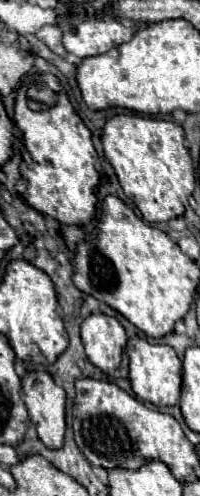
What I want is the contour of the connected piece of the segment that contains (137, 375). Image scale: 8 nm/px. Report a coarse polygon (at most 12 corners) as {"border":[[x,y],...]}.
{"border":[[131,336],[129,380],[155,406],[179,400],[181,360],[167,344]]}

